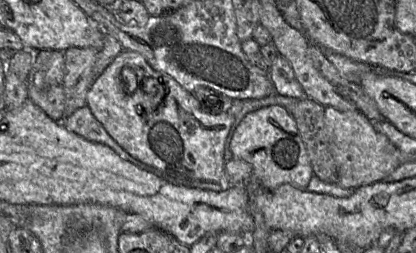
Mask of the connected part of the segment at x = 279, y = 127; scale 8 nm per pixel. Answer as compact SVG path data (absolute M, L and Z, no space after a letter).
M267 106L246 114L234 131L230 150L233 158L251 165L253 174L267 190L282 184L305 189L313 175L295 120L283 106Z

